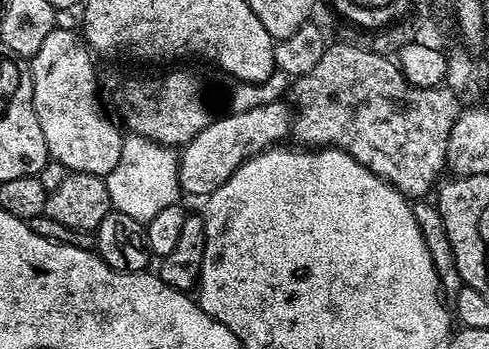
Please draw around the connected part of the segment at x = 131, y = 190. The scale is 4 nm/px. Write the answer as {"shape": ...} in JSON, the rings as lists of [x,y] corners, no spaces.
{"shape":[[[133,133],[124,137],[117,165],[105,177],[112,209],[144,224],[162,209],[176,205],[181,196],[178,151]]]}

